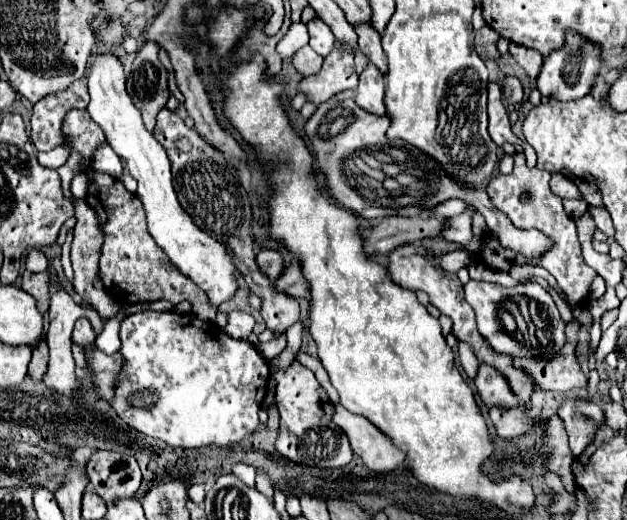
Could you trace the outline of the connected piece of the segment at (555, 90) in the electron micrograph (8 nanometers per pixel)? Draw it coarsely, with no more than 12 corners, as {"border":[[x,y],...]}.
{"border":[[577,33],[543,61],[541,95],[587,95],[601,55]]}

